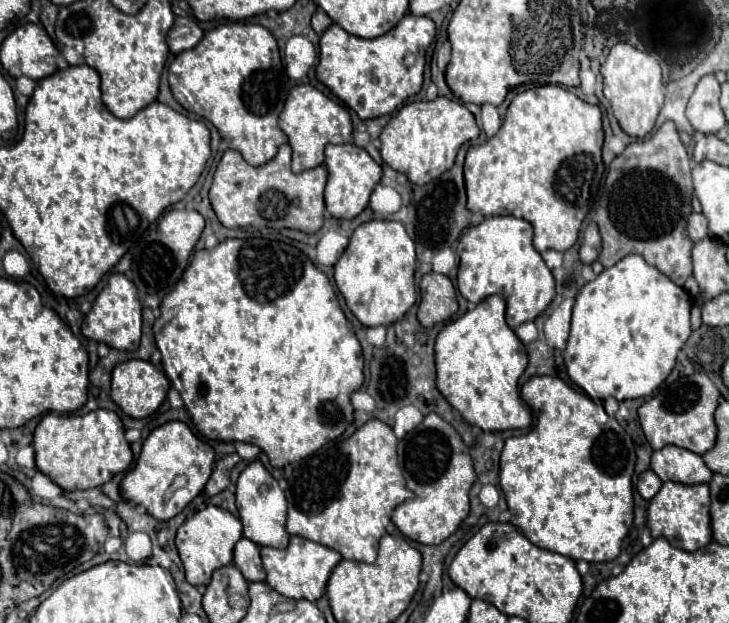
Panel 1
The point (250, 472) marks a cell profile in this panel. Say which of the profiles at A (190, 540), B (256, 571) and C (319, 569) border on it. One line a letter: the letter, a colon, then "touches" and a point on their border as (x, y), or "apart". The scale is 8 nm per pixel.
A: touches (242, 525)
B: touches (251, 541)
C: touches (277, 547)

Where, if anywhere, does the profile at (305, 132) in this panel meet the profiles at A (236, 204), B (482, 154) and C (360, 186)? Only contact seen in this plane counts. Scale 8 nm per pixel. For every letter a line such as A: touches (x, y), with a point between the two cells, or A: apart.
A: touches (291, 162)
B: apart
C: touches (335, 144)

